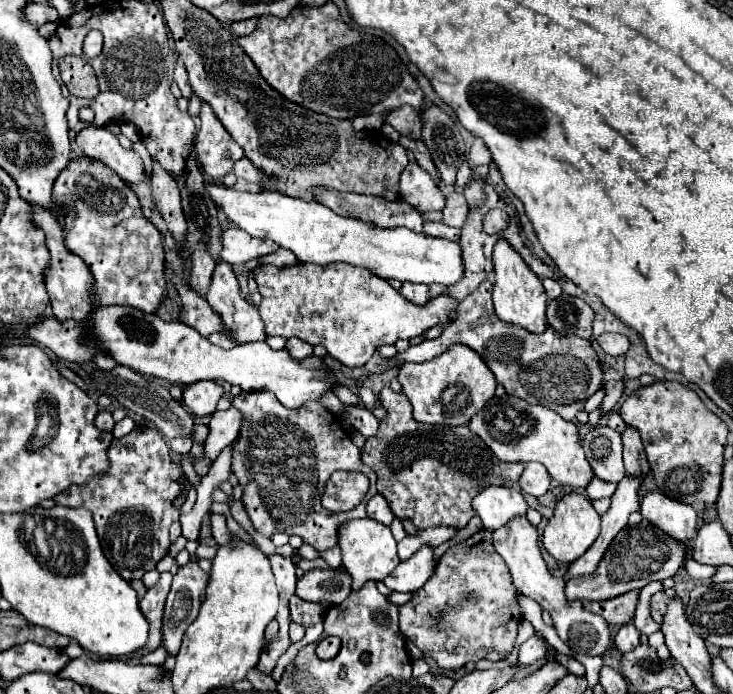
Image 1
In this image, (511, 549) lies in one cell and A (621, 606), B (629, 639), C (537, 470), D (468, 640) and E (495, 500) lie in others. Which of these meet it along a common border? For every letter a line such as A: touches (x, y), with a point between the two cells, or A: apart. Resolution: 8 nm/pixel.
A: touches (597, 614)
B: touches (612, 640)
C: apart
D: touches (504, 562)
E: touches (508, 521)

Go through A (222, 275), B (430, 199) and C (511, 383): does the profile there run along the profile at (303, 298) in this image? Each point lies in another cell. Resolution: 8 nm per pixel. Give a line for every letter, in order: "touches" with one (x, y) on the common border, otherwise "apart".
A: touches (262, 321)
B: apart
C: touches (455, 315)

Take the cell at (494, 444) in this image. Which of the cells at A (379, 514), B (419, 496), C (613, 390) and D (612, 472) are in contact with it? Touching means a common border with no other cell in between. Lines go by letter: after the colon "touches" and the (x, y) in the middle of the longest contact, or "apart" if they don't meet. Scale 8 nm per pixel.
A: apart
B: touches (490, 448)
C: apart
D: touches (588, 461)

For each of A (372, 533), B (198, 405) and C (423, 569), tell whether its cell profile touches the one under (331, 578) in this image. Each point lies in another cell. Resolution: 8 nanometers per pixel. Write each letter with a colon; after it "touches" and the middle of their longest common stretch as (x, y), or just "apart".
A: touches (351, 578)
B: apart
C: apart

